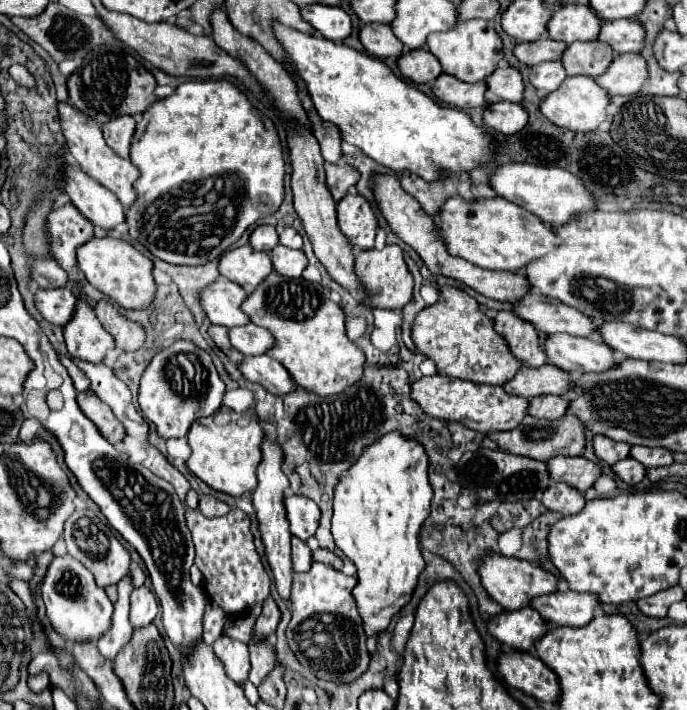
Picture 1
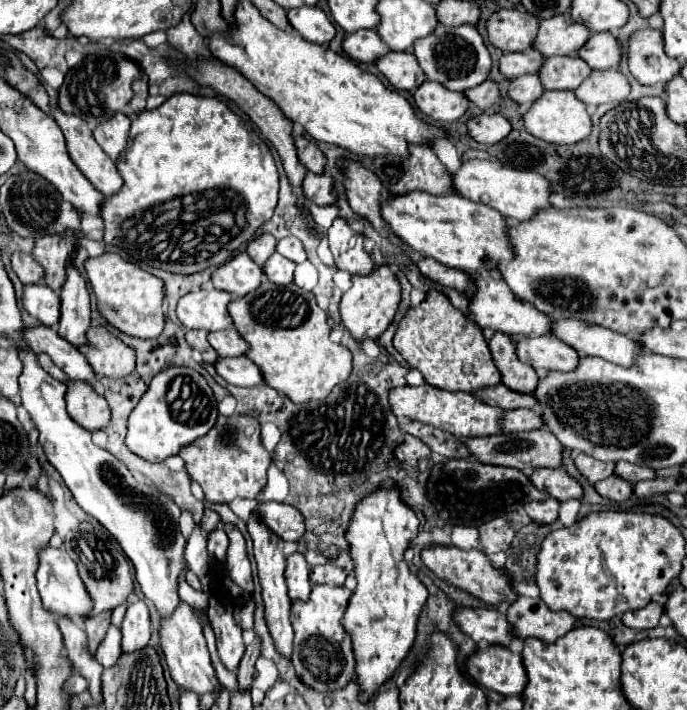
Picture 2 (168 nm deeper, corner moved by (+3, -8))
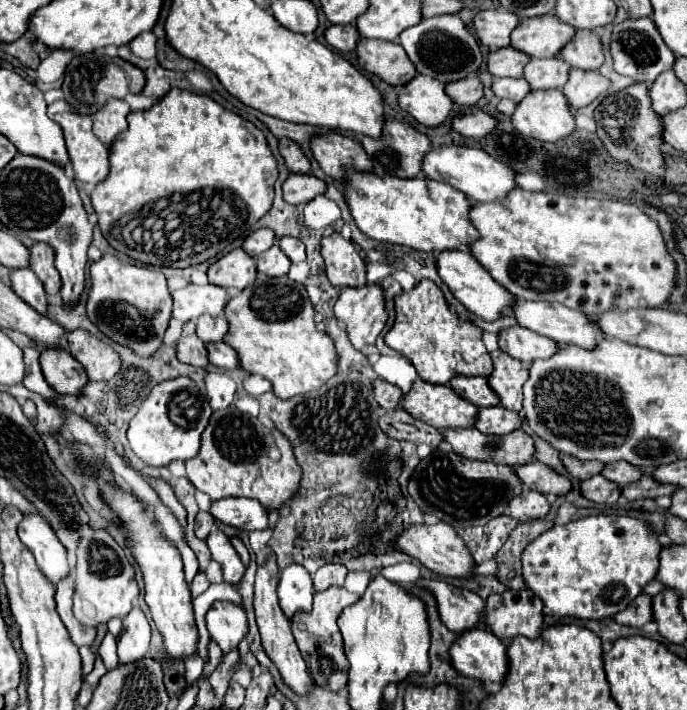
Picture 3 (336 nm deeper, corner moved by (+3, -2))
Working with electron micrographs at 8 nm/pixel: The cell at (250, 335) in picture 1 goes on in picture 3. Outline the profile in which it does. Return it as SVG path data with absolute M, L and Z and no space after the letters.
M202 315L196 323L196 331L202 341L222 341L228 333L228 321L224 315L218 315L214 319L210 315Z

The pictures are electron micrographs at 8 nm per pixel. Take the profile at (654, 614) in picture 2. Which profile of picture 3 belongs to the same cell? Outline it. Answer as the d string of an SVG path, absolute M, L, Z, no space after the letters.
M640 593L622 613L614 615L614 621L628 627L642 627L652 619L652 597Z

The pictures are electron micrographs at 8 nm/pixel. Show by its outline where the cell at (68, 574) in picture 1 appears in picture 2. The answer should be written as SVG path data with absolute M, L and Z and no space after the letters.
M46 547L40 551L40 567L38 567L36 579L38 579L38 591L40 591L46 611L50 611L58 617L68 617L78 625L82 625L90 617L92 599L76 571L76 563L70 559L70 555L64 549Z

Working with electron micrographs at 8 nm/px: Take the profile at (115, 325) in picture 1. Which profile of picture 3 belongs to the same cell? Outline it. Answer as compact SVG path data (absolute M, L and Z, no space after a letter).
M76 329L66 337L70 345L68 351L84 367L88 381L108 381L118 373L120 357L108 343L82 329Z

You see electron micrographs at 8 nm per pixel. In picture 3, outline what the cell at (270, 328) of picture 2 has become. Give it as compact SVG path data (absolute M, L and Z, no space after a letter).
M258 273L252 285L226 303L224 313L230 325L224 343L238 353L240 367L268 379L274 395L280 399L310 393L334 377L336 349L332 339L318 331L314 307L308 301L304 285L288 277L274 279Z

